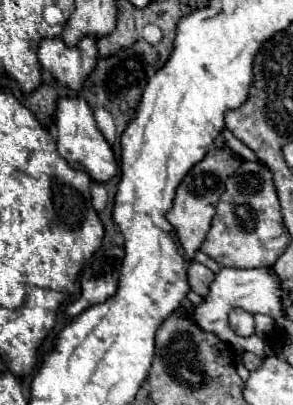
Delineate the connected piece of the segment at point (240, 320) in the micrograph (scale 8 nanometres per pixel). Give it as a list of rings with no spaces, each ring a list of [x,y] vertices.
[[[231,310],[229,324],[231,324],[233,332],[239,334],[239,336],[251,336],[251,334],[255,334],[253,314],[247,314],[247,310]]]

